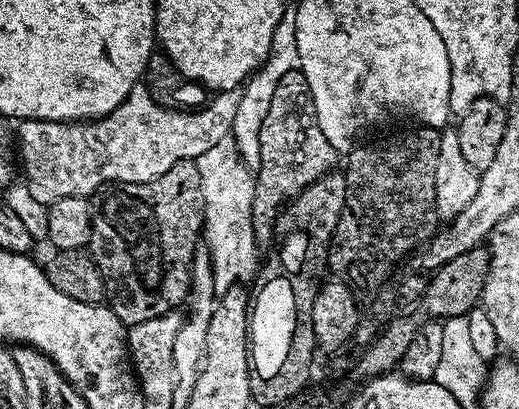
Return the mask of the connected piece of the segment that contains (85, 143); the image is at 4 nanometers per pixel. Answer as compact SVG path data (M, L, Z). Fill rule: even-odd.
M139 82L127 94L126 100L104 118L79 123L23 119L16 128L16 150L22 174L24 170L23 183L33 199L46 207L62 199L93 197L92 194L104 185L149 183L165 175L176 163L197 160L222 137L231 134L240 95L237 89L219 91L202 112L171 110L158 105L150 96L148 87Z

